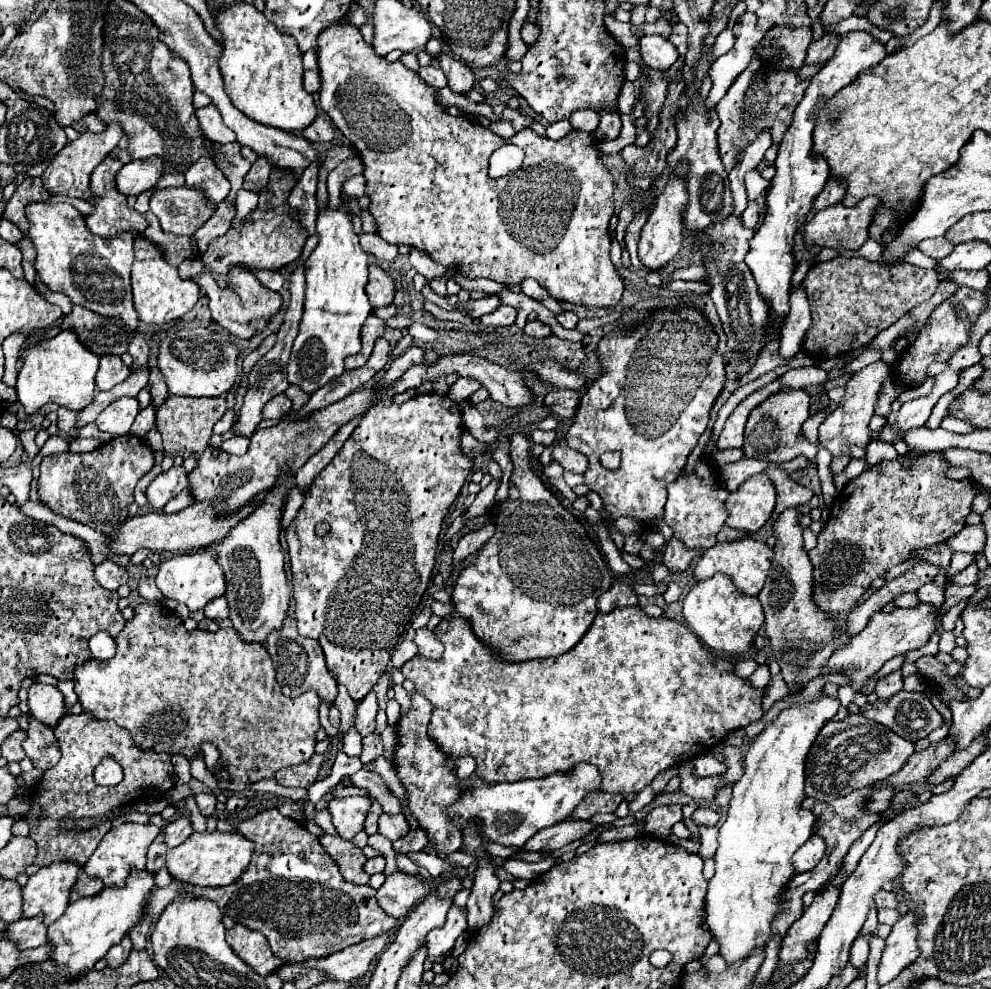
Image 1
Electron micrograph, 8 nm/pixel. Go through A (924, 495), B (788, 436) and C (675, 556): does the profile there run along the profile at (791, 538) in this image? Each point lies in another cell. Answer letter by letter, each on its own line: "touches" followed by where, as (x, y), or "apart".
A: touches (812, 588)
B: apart
C: apart

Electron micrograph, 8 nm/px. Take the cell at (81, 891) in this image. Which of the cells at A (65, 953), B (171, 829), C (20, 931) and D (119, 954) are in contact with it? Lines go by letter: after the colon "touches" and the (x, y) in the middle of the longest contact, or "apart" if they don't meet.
A: touches (87, 896)
B: apart
C: apart
D: apart

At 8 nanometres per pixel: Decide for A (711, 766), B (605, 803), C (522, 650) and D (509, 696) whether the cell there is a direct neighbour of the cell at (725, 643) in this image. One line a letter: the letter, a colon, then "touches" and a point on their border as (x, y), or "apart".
A: apart
B: apart
C: apart
D: touches (703, 644)

